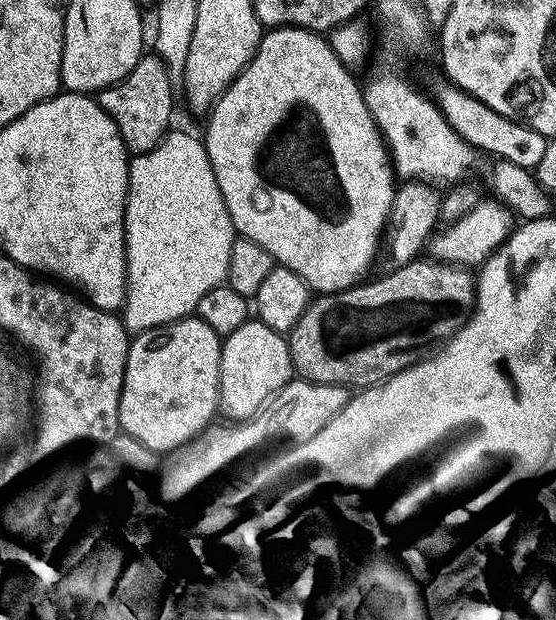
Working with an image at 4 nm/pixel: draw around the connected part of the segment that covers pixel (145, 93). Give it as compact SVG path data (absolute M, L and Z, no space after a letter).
M143 56L127 78L122 79L117 86L107 86L97 95L98 105L116 124L122 143L131 155L148 152L171 129L170 113L174 110L174 102L170 96L170 81L172 75L161 58Z

